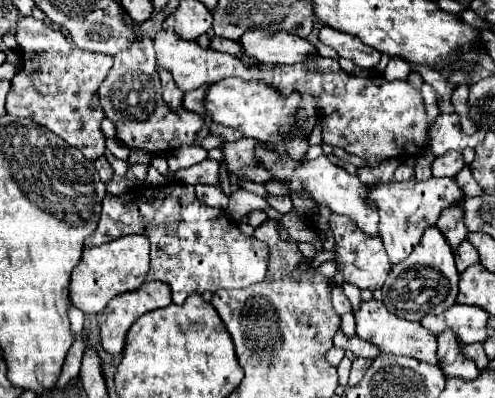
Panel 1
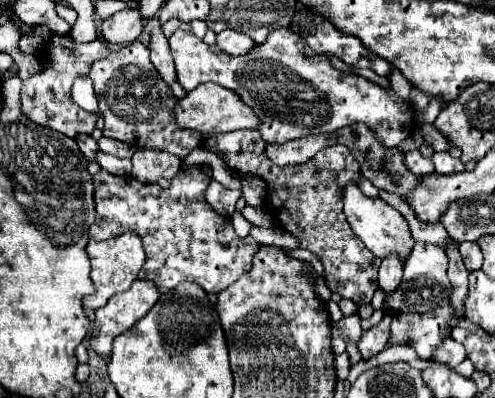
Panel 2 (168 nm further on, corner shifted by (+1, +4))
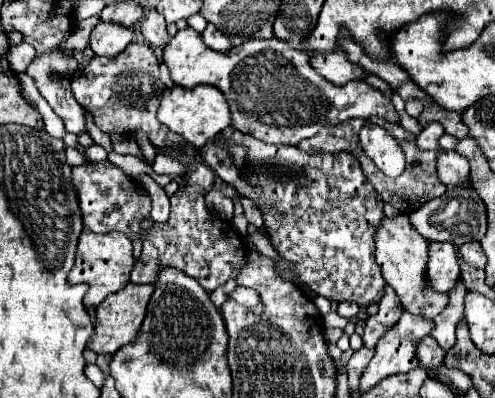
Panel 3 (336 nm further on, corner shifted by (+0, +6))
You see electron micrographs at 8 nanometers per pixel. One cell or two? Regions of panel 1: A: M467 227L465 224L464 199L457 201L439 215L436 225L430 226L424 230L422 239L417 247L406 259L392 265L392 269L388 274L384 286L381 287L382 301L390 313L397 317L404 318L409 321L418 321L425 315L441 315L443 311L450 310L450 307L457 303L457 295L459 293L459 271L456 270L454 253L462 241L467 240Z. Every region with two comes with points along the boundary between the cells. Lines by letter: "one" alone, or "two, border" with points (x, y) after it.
A: two, border (436, 225), (449, 246), (453, 249)

